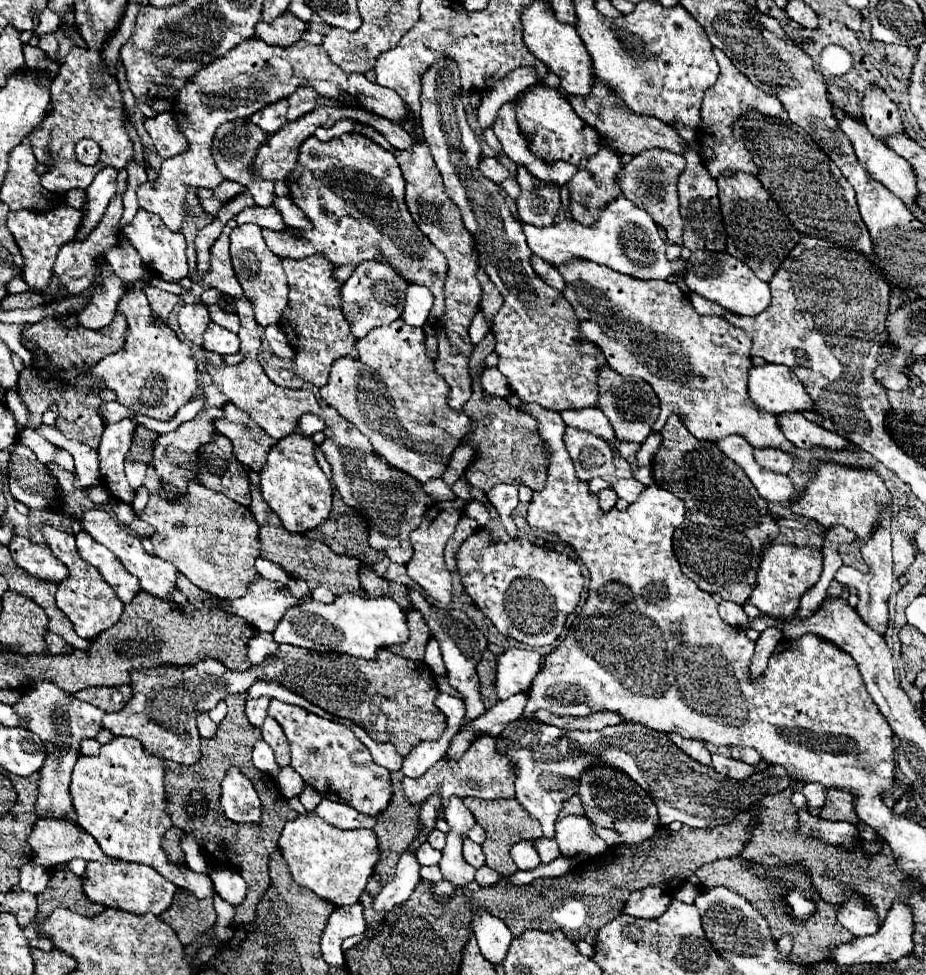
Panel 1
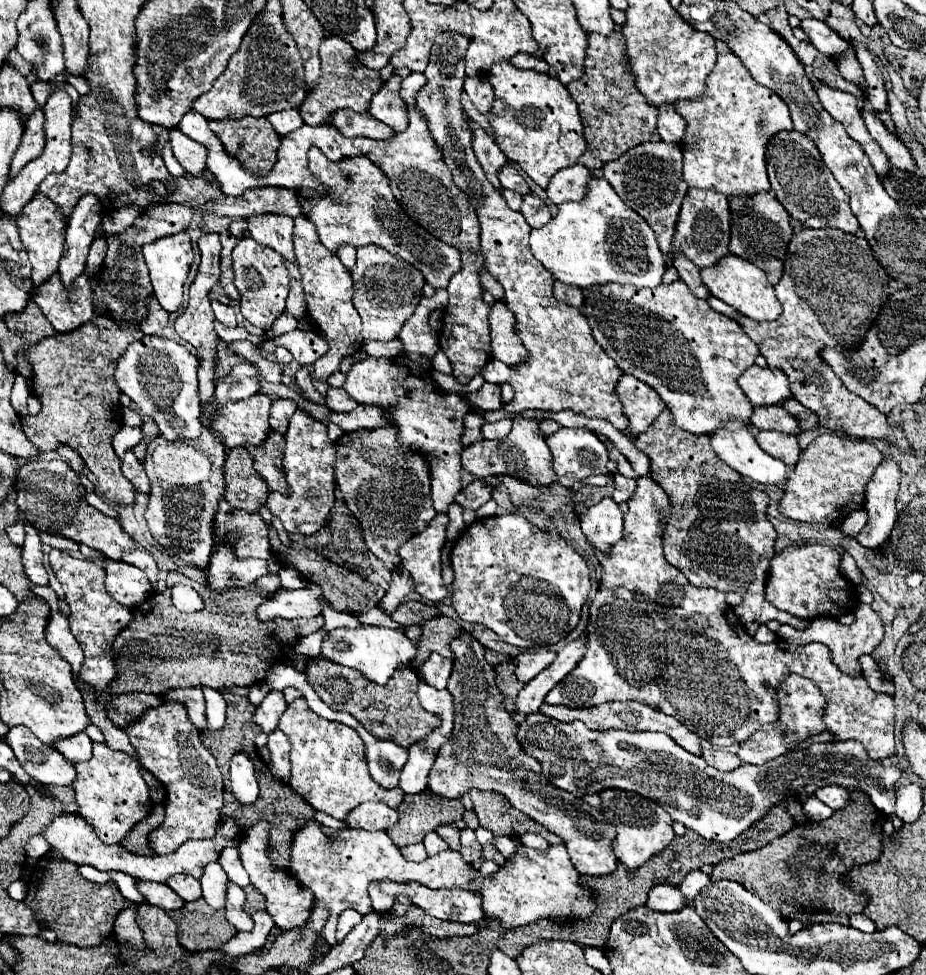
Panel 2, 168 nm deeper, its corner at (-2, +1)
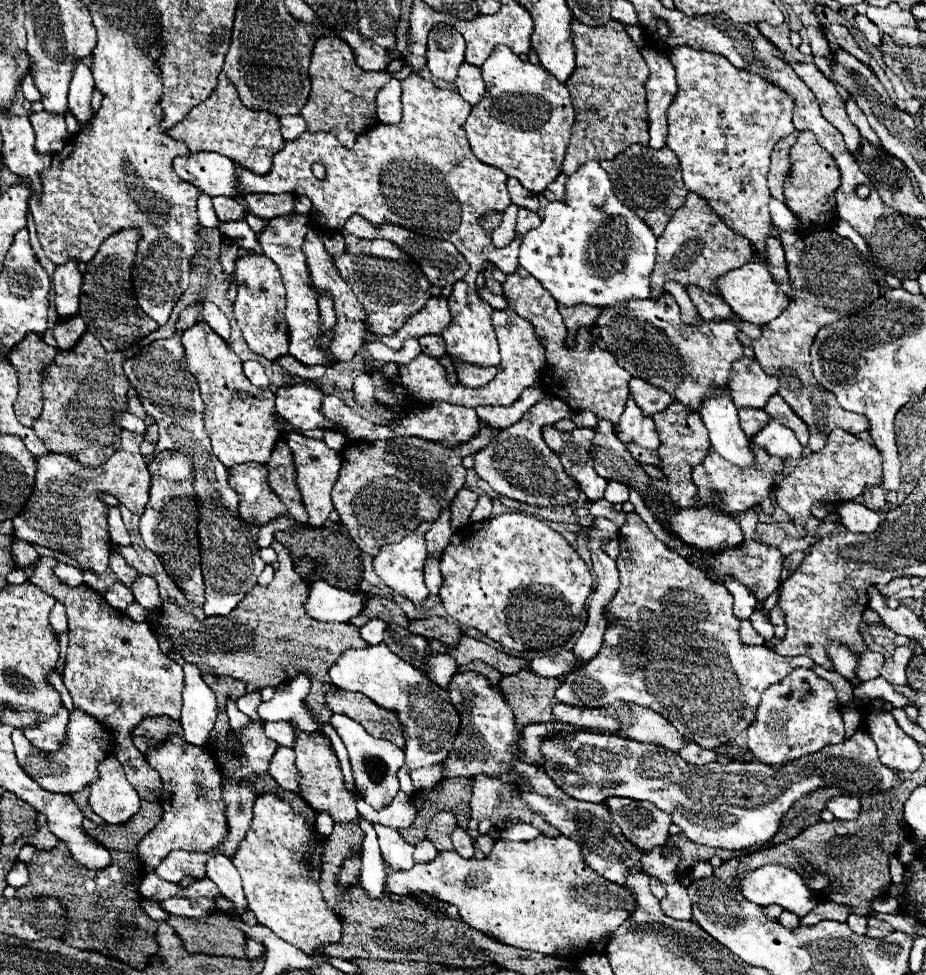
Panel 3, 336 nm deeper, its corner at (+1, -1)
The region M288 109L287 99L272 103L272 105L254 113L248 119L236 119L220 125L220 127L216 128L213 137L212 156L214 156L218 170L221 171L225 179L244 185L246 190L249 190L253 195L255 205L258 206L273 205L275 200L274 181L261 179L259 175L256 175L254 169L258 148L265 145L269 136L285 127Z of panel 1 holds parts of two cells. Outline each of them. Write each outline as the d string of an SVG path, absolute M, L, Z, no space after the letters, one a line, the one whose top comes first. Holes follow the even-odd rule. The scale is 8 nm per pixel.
M288 100L272 103L272 105L264 107L264 109L254 113L250 117L250 121L258 125L260 129L266 131L266 134L272 136L285 127L287 123L287 111L289 109Z
M249 118L227 121L227 123L216 128L213 137L212 156L214 156L218 170L221 171L225 179L244 185L246 190L249 190L253 195L255 205L258 206L273 205L275 200L274 181L261 179L259 175L256 175L254 169L258 148L265 145L268 138L269 134L252 123Z

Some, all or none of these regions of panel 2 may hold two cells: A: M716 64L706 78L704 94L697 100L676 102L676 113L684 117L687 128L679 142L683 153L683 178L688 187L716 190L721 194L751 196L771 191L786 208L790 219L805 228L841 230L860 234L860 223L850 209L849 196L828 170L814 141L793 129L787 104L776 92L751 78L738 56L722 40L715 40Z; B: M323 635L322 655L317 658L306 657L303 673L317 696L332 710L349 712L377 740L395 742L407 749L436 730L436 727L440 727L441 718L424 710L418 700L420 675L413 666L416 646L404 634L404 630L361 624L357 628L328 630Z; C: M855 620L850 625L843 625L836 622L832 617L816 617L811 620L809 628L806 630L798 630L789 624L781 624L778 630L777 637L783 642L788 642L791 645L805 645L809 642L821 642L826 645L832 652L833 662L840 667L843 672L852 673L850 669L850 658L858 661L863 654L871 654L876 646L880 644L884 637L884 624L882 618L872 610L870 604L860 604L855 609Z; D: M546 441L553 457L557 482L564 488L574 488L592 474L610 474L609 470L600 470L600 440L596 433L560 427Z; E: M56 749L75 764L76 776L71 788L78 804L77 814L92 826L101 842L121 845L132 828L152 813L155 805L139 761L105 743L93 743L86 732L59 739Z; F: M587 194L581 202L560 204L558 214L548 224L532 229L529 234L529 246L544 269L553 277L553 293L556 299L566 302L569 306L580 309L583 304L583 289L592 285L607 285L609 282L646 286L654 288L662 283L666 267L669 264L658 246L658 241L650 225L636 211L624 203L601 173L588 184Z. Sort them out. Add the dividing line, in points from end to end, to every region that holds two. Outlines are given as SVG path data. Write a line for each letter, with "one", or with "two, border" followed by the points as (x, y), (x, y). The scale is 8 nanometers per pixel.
A: two, border (792, 129), (778, 131), (765, 146), (766, 175), (771, 190)
B: two, border (322, 654), (329, 660), (357, 669), (377, 684), (385, 683), (401, 664), (414, 669)
C: one
D: one
E: two, border (93, 743), (91, 756), (75, 764)
F: two, border (553, 279), (556, 278), (565, 284), (582, 289)

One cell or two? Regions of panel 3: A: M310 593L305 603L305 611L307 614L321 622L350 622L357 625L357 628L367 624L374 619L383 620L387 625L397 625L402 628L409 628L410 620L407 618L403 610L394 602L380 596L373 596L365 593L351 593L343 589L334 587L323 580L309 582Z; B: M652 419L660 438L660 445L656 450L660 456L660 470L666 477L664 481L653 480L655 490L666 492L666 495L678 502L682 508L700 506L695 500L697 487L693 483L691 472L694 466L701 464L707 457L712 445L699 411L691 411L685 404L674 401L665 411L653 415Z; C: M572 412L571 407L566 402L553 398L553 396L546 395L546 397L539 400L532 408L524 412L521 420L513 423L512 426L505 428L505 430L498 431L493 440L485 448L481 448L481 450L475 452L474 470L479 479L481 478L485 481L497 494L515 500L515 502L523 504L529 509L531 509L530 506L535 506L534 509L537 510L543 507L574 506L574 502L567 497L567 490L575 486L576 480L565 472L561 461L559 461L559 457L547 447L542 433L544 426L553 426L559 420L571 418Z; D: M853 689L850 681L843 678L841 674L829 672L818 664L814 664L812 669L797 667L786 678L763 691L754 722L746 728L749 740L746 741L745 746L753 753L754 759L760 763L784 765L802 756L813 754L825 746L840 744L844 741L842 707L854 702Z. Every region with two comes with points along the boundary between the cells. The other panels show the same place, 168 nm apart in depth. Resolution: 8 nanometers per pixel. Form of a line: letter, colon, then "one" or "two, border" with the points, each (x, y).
A: two, border (367, 595), (362, 610), (349, 621)
B: one
C: one
D: two, border (811, 669), (832, 686), (836, 692), (838, 702), (842, 706)

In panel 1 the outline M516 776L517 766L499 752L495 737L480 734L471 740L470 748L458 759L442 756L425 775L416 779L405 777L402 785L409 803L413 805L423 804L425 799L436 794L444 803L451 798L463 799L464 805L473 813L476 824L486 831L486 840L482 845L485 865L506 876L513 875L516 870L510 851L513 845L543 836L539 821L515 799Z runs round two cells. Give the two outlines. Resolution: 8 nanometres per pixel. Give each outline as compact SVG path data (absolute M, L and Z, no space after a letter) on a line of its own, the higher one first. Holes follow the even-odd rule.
M480 734L471 740L470 748L467 748L458 759L442 756L425 775L416 779L405 777L402 785L409 803L413 805L423 804L425 799L436 794L444 803L451 798L463 799L467 796L483 800L515 799L516 776L517 766L508 756L499 752L495 737Z
M467 796L463 798L463 803L473 813L476 824L486 831L486 840L482 845L485 857L485 865L498 871L501 875L513 875L516 866L511 857L513 845L524 840L533 840L543 836L543 829L537 819L532 817L520 802L516 799L483 800L476 797Z

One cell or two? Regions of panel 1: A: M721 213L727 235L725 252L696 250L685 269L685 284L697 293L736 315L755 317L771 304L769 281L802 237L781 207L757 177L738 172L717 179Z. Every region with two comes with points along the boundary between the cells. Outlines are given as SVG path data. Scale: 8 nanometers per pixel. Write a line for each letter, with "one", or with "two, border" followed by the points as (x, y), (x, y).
A: two, border (725, 252), (738, 258), (768, 284)

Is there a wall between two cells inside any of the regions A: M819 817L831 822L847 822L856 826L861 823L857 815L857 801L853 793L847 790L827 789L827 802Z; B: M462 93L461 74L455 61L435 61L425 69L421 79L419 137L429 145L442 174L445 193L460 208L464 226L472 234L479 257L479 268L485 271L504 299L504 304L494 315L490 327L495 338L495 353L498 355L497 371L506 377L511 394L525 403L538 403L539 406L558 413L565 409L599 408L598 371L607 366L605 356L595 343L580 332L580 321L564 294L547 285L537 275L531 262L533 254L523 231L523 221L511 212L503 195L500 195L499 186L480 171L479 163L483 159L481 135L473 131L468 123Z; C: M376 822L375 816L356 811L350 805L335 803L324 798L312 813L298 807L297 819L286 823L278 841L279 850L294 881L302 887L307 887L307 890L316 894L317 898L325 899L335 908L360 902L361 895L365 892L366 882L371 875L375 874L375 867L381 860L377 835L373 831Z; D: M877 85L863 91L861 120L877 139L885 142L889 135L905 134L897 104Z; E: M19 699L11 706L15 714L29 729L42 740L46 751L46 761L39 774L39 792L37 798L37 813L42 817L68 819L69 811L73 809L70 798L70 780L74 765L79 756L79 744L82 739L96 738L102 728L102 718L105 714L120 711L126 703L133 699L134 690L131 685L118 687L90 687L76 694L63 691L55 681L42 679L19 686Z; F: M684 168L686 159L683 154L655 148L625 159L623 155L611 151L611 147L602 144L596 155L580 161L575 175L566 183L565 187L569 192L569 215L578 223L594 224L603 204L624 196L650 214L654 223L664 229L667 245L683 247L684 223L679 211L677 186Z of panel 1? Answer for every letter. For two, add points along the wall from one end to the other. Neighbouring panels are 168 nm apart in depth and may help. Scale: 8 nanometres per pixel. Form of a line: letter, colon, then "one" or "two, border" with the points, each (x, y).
A: one
B: one
C: two, border (311, 813), (342, 829), (369, 828), (372, 830)
D: one
E: two, border (74, 695), (96, 706), (104, 714)
F: two, border (626, 159), (615, 177), (615, 182), (622, 195)

